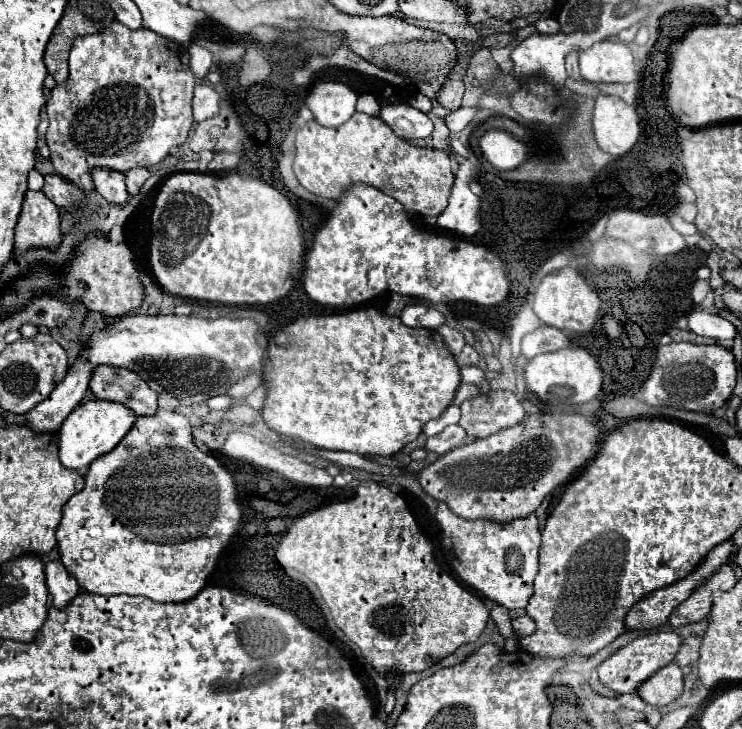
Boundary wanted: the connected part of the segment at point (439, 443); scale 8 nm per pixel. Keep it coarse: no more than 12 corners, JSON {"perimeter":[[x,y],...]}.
{"perimeter":[[461,426],[427,438],[425,450],[443,456],[465,440]]}

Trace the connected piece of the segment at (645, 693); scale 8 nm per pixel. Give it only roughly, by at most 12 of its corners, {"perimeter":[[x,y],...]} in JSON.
{"perimeter":[[677,664],[661,668],[639,688],[651,706],[667,706],[683,690]]}

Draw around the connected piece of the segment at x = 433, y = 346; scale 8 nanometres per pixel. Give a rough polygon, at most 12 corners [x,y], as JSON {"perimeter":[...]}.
{"perimeter":[[375,308],[269,340],[261,418],[391,456],[461,384],[443,338]]}

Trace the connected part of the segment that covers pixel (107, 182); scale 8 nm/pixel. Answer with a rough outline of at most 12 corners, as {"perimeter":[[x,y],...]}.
{"perimeter":[[93,170],[95,190],[111,204],[125,204],[125,176]]}

